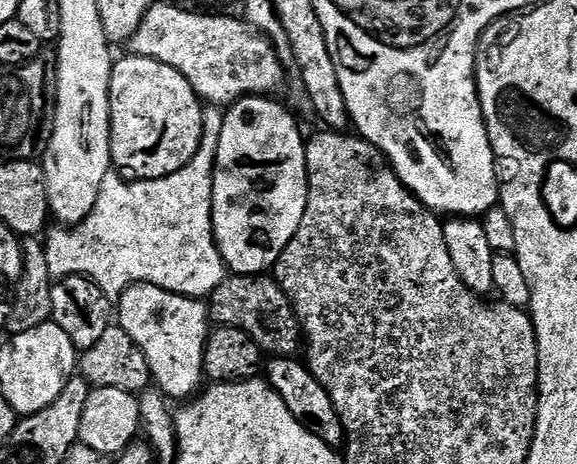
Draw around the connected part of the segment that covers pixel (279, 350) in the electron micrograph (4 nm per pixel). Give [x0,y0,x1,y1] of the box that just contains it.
[208,274,304,356]

